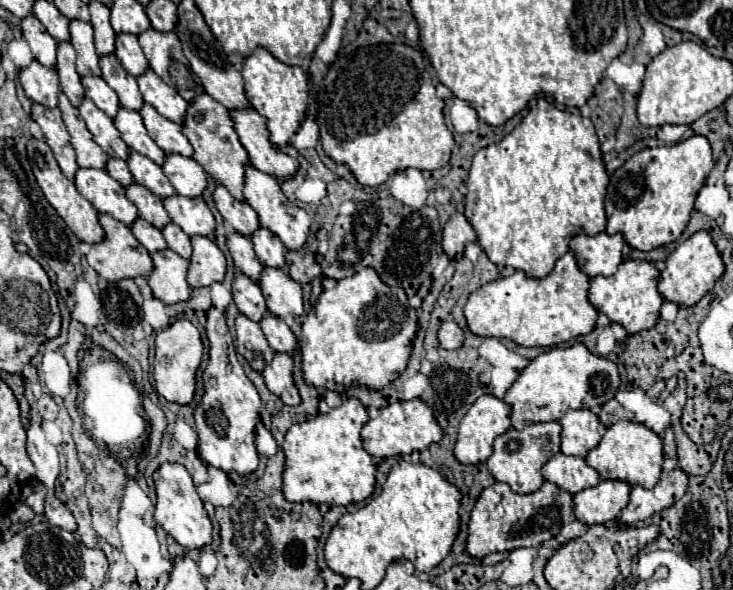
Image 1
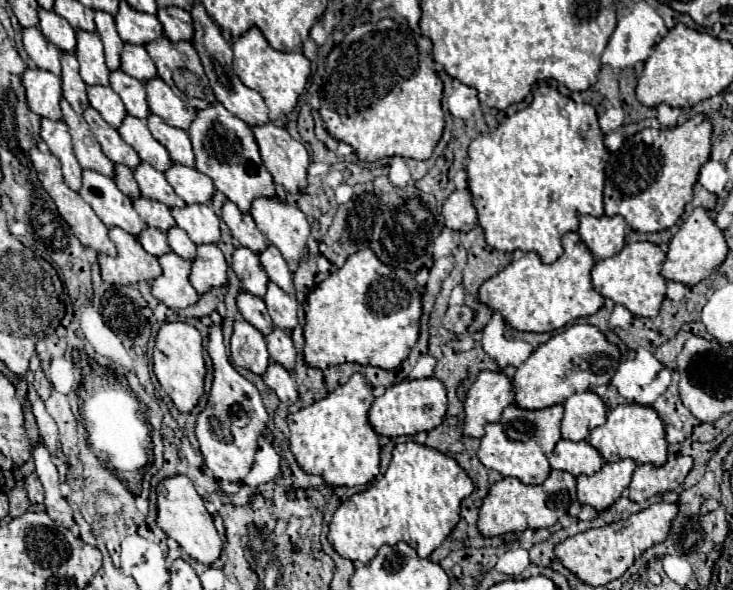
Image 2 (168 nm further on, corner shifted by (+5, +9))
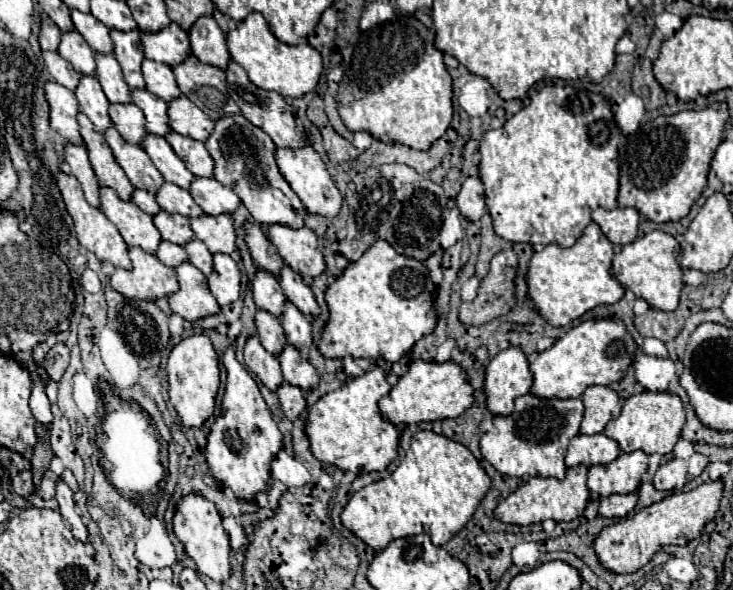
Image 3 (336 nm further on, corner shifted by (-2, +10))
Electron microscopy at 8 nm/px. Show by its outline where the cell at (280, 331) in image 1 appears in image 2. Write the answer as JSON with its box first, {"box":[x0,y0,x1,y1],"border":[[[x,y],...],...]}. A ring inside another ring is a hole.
{"box":[266,329,296,371],"border":[[[274,329],[266,337],[266,343],[268,343],[270,359],[290,371],[294,367],[294,361],[296,361],[296,349],[294,349],[294,343],[290,339],[290,333],[284,333],[282,329]]]}

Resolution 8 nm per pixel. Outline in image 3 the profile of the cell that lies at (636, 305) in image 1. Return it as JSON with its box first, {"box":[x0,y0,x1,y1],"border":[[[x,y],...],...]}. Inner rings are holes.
{"box":[611,230,683,310],"border":[[[653,230],[643,238],[637,238],[635,242],[621,246],[615,252],[611,274],[625,290],[631,290],[637,298],[647,300],[647,304],[653,310],[675,310],[683,288],[681,282],[683,272],[677,264],[677,254],[679,254],[679,242],[661,230]]]}

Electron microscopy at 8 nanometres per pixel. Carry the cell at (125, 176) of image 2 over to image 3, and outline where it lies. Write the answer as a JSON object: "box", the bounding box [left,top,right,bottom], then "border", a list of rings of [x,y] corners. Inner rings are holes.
{"box":[131,188,161,214],"border":[[[135,188],[133,190],[133,198],[131,198],[143,212],[147,212],[147,214],[157,214],[161,208],[159,208],[159,204],[155,202],[155,196],[153,194],[149,194],[147,190],[141,190],[141,188]]]}

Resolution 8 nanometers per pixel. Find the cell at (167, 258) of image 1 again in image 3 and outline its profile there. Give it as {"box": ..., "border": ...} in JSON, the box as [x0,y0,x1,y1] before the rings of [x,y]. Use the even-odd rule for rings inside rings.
{"box":[167,262,219,322],"border":[[[183,262],[175,268],[175,272],[179,280],[179,290],[167,296],[169,306],[175,314],[193,322],[219,312],[219,304],[211,296],[207,288],[207,278],[201,270],[197,270],[191,262]]]}

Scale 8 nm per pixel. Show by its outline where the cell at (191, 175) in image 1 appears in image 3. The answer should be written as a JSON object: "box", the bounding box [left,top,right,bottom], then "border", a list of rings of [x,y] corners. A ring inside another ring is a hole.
{"box":[189,178,239,214],"border":[[[193,178],[189,186],[189,194],[203,208],[205,214],[231,214],[239,206],[239,196],[225,188],[215,178]]]}

